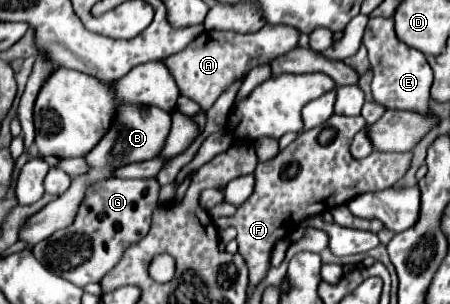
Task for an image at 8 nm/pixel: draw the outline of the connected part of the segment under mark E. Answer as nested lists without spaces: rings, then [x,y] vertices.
[[[382,17],[370,19],[364,31],[364,47],[368,49],[368,59],[374,71],[372,79],[374,101],[392,111],[414,111],[420,115],[430,115],[428,99],[432,85],[432,69],[418,49],[408,47],[396,37],[394,21]]]

